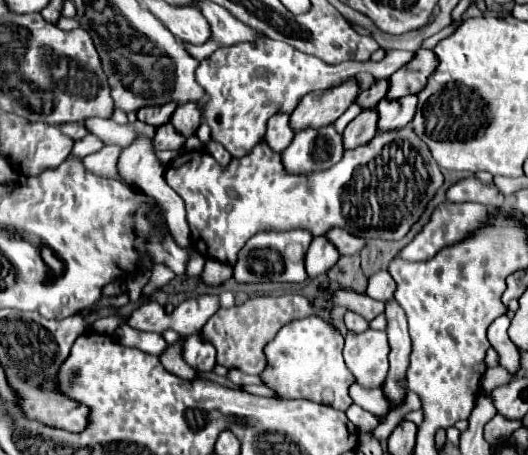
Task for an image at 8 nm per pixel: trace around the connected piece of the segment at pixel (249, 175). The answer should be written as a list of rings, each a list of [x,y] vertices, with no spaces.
[[[410,126],[376,134],[368,144],[344,152],[344,158],[330,170],[312,172],[306,176],[288,174],[280,162],[280,154],[274,154],[264,142],[260,142],[248,156],[234,158],[228,168],[220,168],[220,164],[204,150],[184,152],[168,164],[168,186],[176,190],[186,204],[192,246],[202,256],[220,260],[228,266],[236,264],[236,254],[256,232],[286,232],[292,228],[304,228],[312,236],[322,236],[332,228],[342,228],[360,238],[400,240],[420,218],[442,182],[444,176],[430,150],[424,150],[424,142],[412,132]]]

